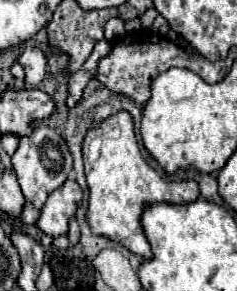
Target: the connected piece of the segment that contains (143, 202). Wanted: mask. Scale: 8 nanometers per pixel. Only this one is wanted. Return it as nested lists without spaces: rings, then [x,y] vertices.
[[[119,111],[87,133],[83,141],[83,159],[91,193],[87,211],[91,231],[95,235],[117,241],[143,259],[153,257],[149,241],[141,227],[143,209],[155,203],[191,203],[199,199],[199,187],[195,181],[167,181],[145,163],[135,139],[133,119],[127,111]]]

